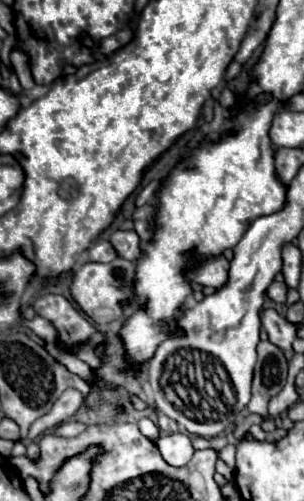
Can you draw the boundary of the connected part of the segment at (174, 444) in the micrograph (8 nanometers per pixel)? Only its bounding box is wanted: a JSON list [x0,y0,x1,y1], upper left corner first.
[155,433,193,467]

